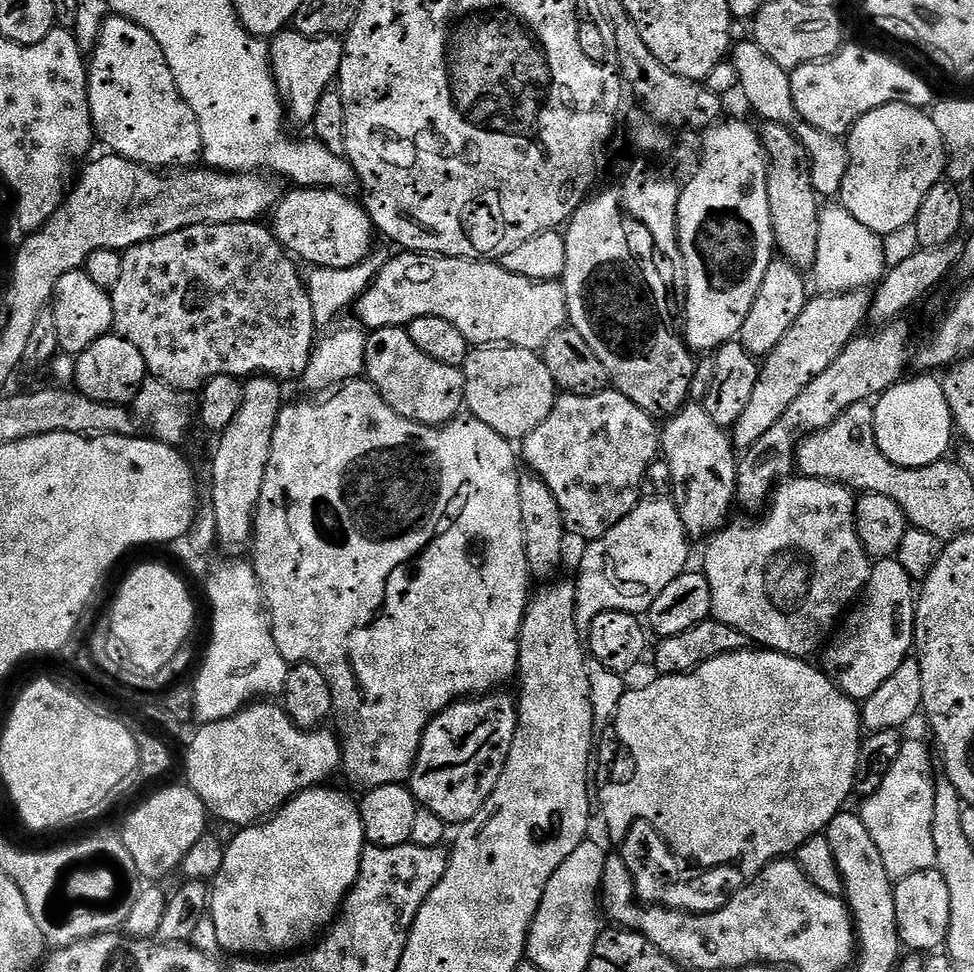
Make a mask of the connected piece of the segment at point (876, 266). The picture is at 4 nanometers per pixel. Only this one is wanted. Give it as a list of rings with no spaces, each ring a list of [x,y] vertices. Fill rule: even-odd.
[[[835,206],[835,208],[821,207],[820,221],[818,222],[818,254],[816,255],[816,264],[810,270],[811,275],[816,275],[815,291],[820,294],[837,296],[840,292],[864,290],[869,286],[879,284],[886,271],[883,242],[885,241],[880,234],[867,229],[845,208],[841,206]]]

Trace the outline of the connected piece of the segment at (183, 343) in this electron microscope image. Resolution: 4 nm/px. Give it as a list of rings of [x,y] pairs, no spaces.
[[[263,223],[250,224],[195,224],[189,228],[178,230],[174,234],[159,236],[153,240],[147,240],[144,244],[135,244],[122,255],[122,274],[118,282],[110,289],[112,298],[112,327],[115,335],[126,338],[126,342],[134,342],[138,354],[146,362],[149,373],[163,384],[169,384],[171,388],[177,388],[179,392],[195,393],[203,389],[208,381],[219,376],[234,376],[237,378],[251,378],[257,374],[271,376],[281,382],[287,380],[299,381],[303,377],[306,366],[312,360],[316,336],[316,312],[317,309],[310,302],[310,294],[306,287],[305,277],[300,276],[297,261],[284,247],[277,242]]]

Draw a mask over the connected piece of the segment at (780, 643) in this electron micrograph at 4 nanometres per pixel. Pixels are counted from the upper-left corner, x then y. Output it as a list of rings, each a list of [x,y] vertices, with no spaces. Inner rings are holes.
[[[796,474],[783,482],[777,483],[770,497],[770,507],[763,513],[765,516],[757,524],[729,523],[707,541],[707,544],[709,544],[708,549],[704,552],[702,571],[704,577],[710,582],[712,616],[722,621],[726,626],[746,634],[749,641],[761,649],[801,658],[811,657],[811,652],[817,651],[816,653],[819,653],[825,647],[829,637],[833,635],[834,629],[841,623],[842,617],[853,607],[857,597],[863,593],[872,573],[873,561],[862,546],[862,542],[856,533],[856,502],[857,497],[854,495],[853,489],[846,488],[842,484],[835,484],[829,480],[819,480],[818,478]]]

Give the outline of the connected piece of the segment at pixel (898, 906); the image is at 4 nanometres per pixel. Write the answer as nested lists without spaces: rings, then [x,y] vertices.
[[[935,868],[910,874],[894,884],[894,910],[901,945],[912,954],[932,954],[948,943],[950,930],[950,894],[946,882]]]

